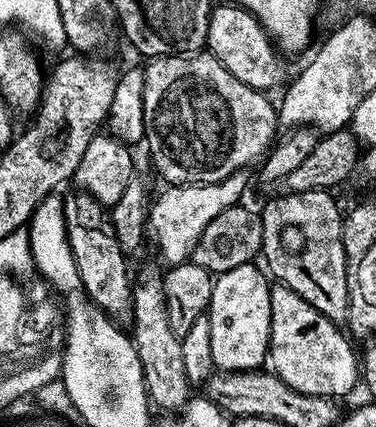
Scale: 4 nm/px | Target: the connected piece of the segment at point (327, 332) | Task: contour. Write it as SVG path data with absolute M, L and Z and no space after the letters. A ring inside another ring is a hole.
M279 284L272 286L270 292L270 340L268 358L271 373L281 379L290 389L298 393L313 394L314 397L335 399L336 394L348 394L358 386L358 354L352 351L353 343L341 327L330 321L314 304L306 304L298 292Z

